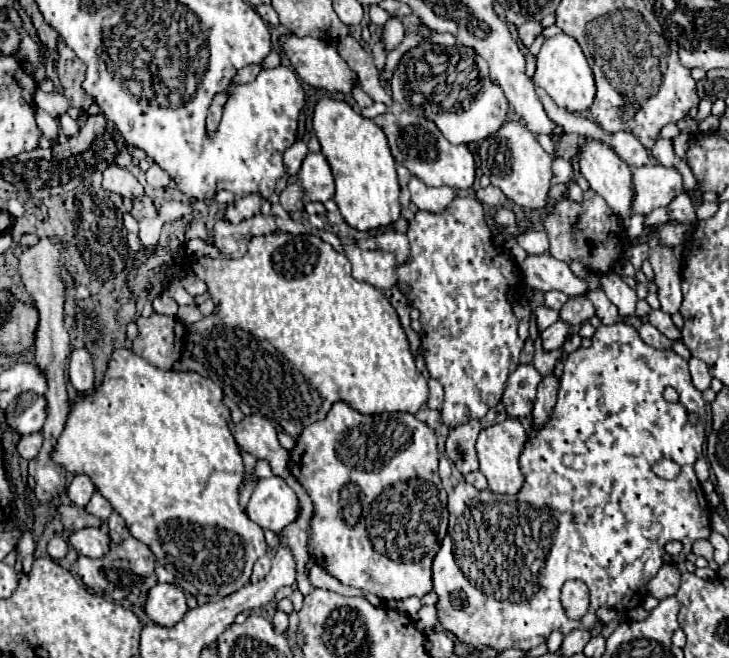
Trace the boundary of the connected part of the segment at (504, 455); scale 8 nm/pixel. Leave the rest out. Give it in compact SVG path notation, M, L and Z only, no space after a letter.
M507 418L501 424L485 428L477 438L477 456L479 456L479 470L489 480L489 488L499 494L515 494L523 486L523 474L519 468L519 456L523 452L523 444L527 444L527 430L517 418Z

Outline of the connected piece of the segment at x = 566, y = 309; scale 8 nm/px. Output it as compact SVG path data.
M587 296L569 298L567 304L559 312L559 318L571 326L581 326L583 322L591 320L593 316L595 316L595 308Z

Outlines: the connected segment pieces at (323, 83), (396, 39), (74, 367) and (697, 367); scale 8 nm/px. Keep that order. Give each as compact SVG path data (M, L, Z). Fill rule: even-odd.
M283 36L281 42L283 42L283 48L285 48L297 76L305 84L309 84L313 88L323 88L331 94L351 94L353 92L353 88L357 84L357 76L329 42L317 40L317 38L299 38L299 36Z
M391 16L391 18L389 18L389 22L387 22L387 24L385 24L385 28L383 28L383 34L381 34L381 38L385 40L387 52L389 52L389 50L393 50L393 48L397 48L397 46L401 44L403 36L405 36L405 30L403 30L401 20L399 20L397 16Z
M87 348L71 352L69 358L69 382L77 394L87 396L93 390L93 362Z
M691 358L691 360L689 360L689 372L691 372L691 376L693 376L693 384L697 386L699 392L705 392L705 390L711 386L713 376L709 374L707 364L703 364L701 360Z

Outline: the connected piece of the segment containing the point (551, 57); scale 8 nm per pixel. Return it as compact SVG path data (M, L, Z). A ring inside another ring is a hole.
M563 32L555 38L545 40L537 56L537 72L533 76L533 82L541 86L555 100L557 106L567 108L569 112L585 112L595 100L595 80L591 66L587 64L587 58L583 56L583 50L577 40Z

